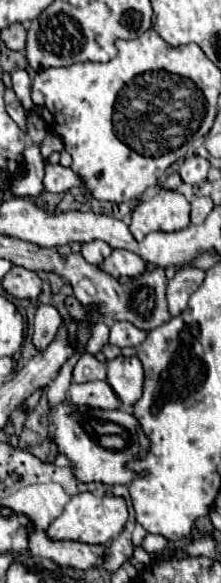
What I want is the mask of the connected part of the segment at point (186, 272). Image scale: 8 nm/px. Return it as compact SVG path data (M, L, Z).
M186 266L180 268L176 272L176 276L168 282L168 308L172 316L178 316L180 312L184 312L184 308L188 306L188 298L192 296L192 292L196 292L196 288L204 282L204 270L202 268L194 268L194 266Z

